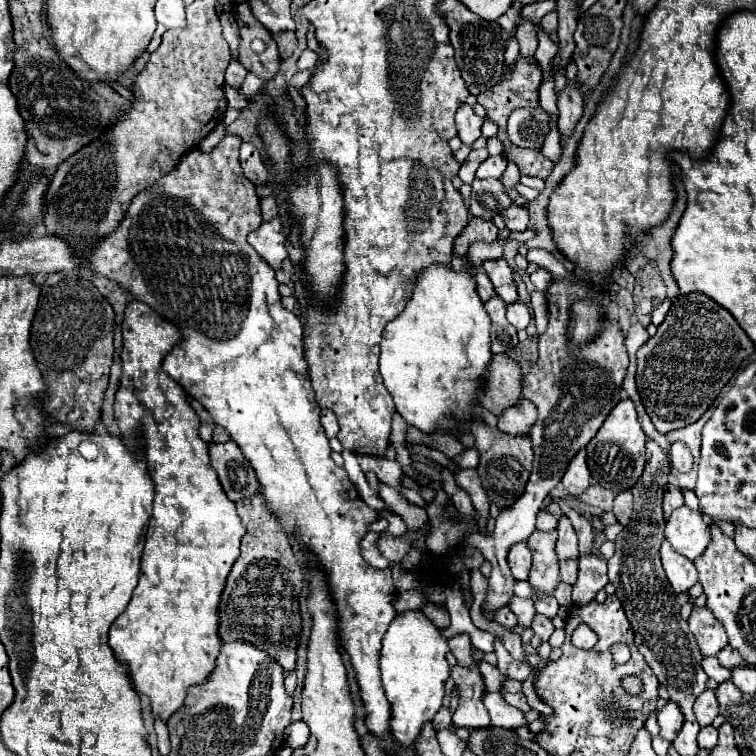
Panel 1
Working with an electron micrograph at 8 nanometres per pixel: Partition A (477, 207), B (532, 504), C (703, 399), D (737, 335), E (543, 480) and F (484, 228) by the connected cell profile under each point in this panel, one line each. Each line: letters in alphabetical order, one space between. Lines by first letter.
A
B E
C D
F

